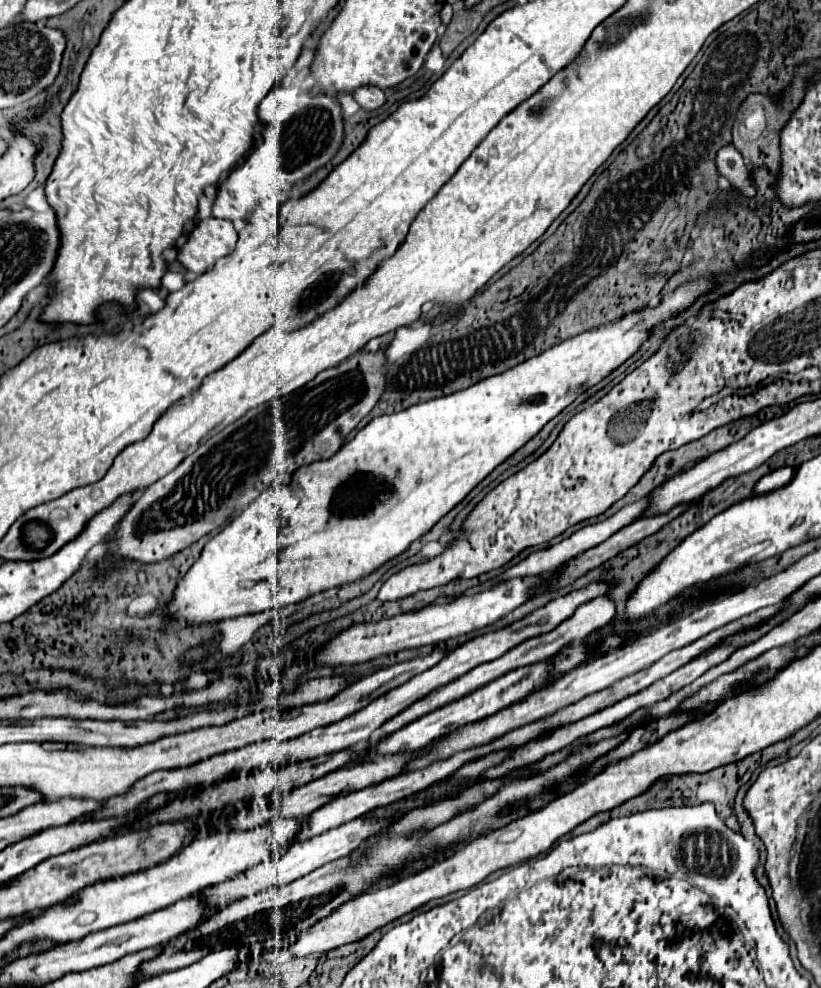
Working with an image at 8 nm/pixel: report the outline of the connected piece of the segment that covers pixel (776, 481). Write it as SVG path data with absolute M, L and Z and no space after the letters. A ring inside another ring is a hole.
M782 467L778 471L772 471L770 475L762 477L756 487L754 487L754 495L762 495L762 493L768 493L768 491L774 491L774 489L780 489L784 485L788 485L794 477L794 467Z

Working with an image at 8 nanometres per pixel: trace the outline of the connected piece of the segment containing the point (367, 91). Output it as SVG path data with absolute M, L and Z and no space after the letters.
M372 85L356 89L354 91L354 99L360 103L360 107L364 111L376 111L376 109L380 109L386 103L384 91L378 89L378 87L372 87Z

